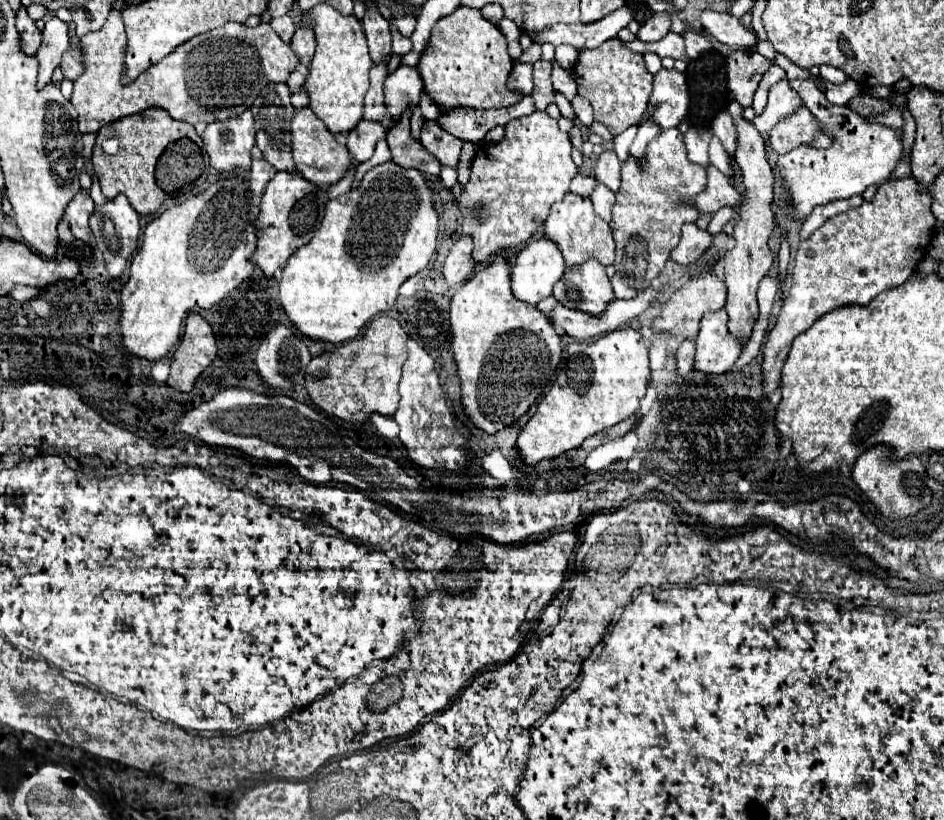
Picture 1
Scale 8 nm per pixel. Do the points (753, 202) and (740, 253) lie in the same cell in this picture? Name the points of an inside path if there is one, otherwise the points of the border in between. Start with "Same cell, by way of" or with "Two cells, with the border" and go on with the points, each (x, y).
Same cell, by way of (747, 242)

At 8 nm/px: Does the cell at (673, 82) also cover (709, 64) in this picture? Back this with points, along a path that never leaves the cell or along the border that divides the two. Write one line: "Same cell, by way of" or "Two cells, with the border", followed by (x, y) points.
Two cells, with the border (684, 73), (690, 96), (690, 111), (688, 111), (688, 116), (686, 117), (686, 119)

